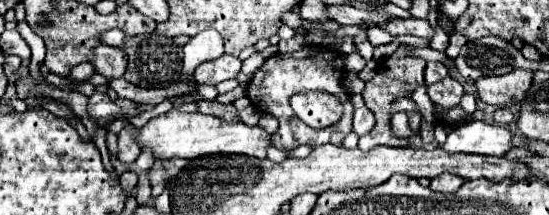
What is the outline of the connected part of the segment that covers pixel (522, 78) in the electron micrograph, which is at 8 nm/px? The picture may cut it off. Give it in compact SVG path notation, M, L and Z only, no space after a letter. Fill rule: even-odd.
M515 69L503 77L481 77L475 81L475 89L483 103L495 107L511 107L525 97L525 91L531 87L531 79L531 71Z

